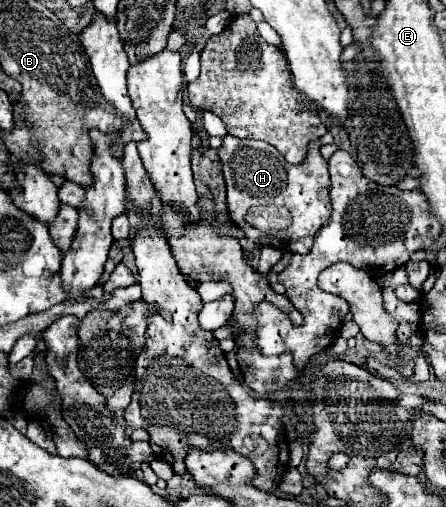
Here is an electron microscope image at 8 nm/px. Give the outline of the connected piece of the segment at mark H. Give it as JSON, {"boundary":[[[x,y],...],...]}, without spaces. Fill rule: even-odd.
{"boundary":[[[227,135],[219,149],[219,159],[223,163],[223,175],[227,181],[227,207],[231,219],[243,229],[243,233],[261,245],[273,245],[281,251],[307,253],[313,245],[315,233],[331,217],[329,203],[329,173],[327,161],[319,153],[321,141],[311,141],[309,155],[301,165],[289,165],[283,155],[265,141],[235,139]],[[253,205],[283,205],[291,211],[291,227],[277,235],[277,241],[263,241],[269,235],[263,235],[255,227],[247,227],[243,215]]]}

